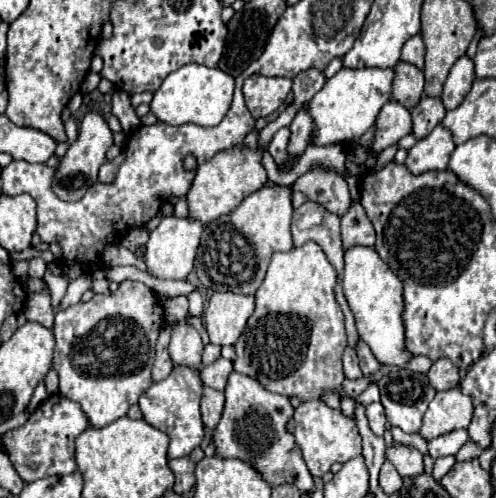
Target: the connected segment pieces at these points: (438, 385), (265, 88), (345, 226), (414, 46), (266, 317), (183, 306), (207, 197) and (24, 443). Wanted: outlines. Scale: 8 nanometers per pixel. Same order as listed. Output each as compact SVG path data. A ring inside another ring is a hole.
M436 360L428 370L428 382L434 390L450 390L460 384L458 368L450 360Z
M250 76L244 82L244 98L252 118L264 118L284 108L290 100L292 80L290 78L266 78Z
M354 200L352 208L342 216L342 242L344 242L344 250L356 244L374 246L374 228L360 200Z
M420 34L408 38L408 42L404 44L402 48L402 62L408 62L408 64L414 64L418 68L424 68L424 54L426 54L426 48L424 48L424 40Z
M306 242L304 246L292 248L290 252L276 252L264 282L256 290L256 310L248 320L248 330L244 330L236 344L234 370L256 378L270 392L278 392L288 398L298 396L302 402L316 400L326 390L338 390L342 394L340 384L344 380L342 352L346 348L346 330L344 314L334 294L336 280L336 268L328 262L326 254L316 242Z
M176 296L164 302L164 312L168 322L178 322L188 316L188 298L186 296Z
M234 146L228 150L218 152L212 160L204 162L198 172L196 178L192 182L192 188L186 196L188 200L188 210L190 210L190 218L200 220L202 224L210 224L216 218L230 214L244 196L260 190L266 182L268 182L268 174L266 168L262 164L262 154L266 152L266 148L244 148L244 146Z
M52 394L40 408L36 408L30 414L24 426L2 434L2 448L10 456L10 462L16 468L16 472L26 482L34 482L52 474L72 474L78 470L74 458L74 440L86 428L88 428L88 418L80 408L80 404L60 394ZM30 462L34 462L36 468L30 468L28 466Z

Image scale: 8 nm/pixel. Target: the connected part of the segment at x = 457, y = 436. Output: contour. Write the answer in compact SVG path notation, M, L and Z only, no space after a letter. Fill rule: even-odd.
M454 430L450 434L428 440L428 454L432 458L454 456L466 442L468 442L468 432L466 430Z

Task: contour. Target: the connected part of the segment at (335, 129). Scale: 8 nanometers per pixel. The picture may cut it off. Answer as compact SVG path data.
M342 68L336 76L326 80L324 88L308 102L310 114L316 122L312 132L316 146L330 146L336 142L358 142L360 136L376 122L382 106L392 98L392 68Z

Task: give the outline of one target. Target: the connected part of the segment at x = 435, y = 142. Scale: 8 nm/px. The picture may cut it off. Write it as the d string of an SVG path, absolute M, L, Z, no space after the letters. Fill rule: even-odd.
M438 124L426 138L418 140L406 158L406 168L412 174L420 174L426 170L446 170L456 144L452 140L452 132Z

